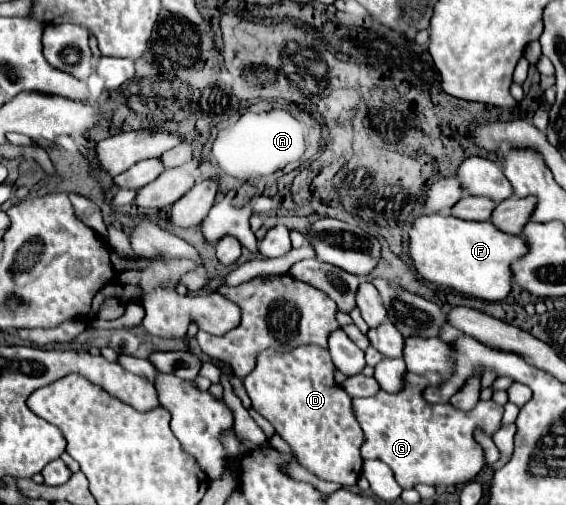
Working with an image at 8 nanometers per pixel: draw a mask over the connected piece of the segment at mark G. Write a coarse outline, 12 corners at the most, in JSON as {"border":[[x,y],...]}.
{"border":[[426,379],[352,399],[364,459],[402,489],[458,485],[486,465],[504,407],[428,403]]}

